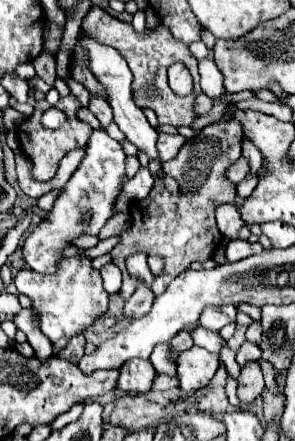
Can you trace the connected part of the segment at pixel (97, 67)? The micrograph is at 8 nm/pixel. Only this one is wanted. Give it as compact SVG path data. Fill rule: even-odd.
M81 35L81 41L83 45L87 47L89 51L89 65L91 65L91 71L95 73L95 77L107 87L107 93L109 93L109 103L111 103L111 109L113 109L113 117L115 117L115 123L119 125L119 129L127 135L127 141L131 141L137 149L145 151L149 155L149 159L159 159L159 153L155 149L155 141L157 141L157 131L149 125L149 121L145 119L143 111L139 107L135 107L133 99L131 99L131 71L127 67L127 61L119 55L119 51L115 51L113 47L107 47L107 45L101 45L101 43L95 43L95 39L89 39L87 35Z

